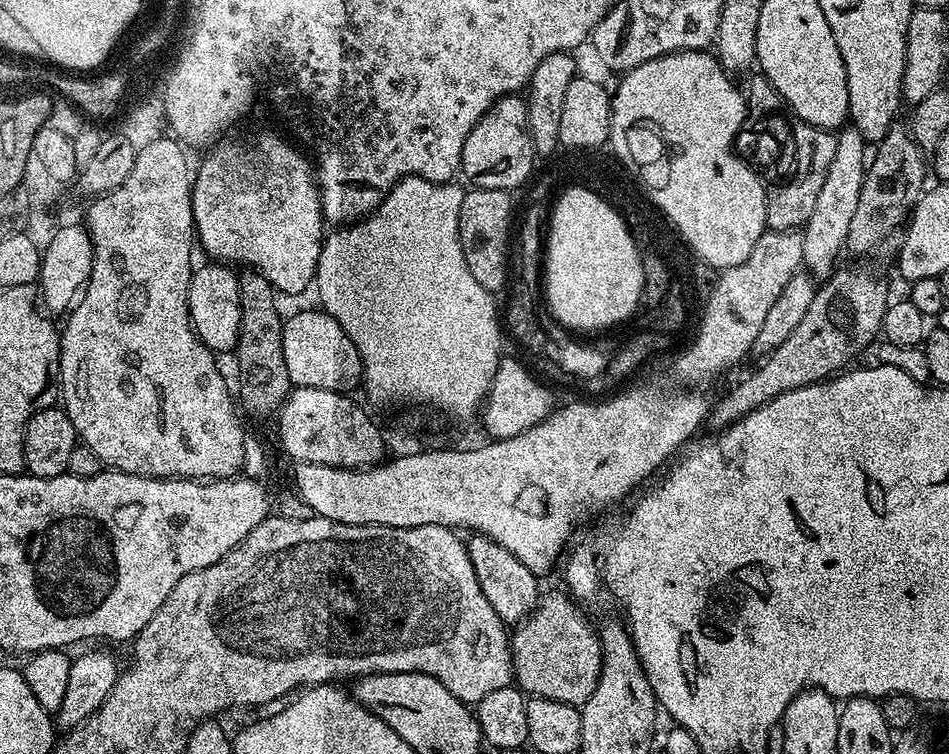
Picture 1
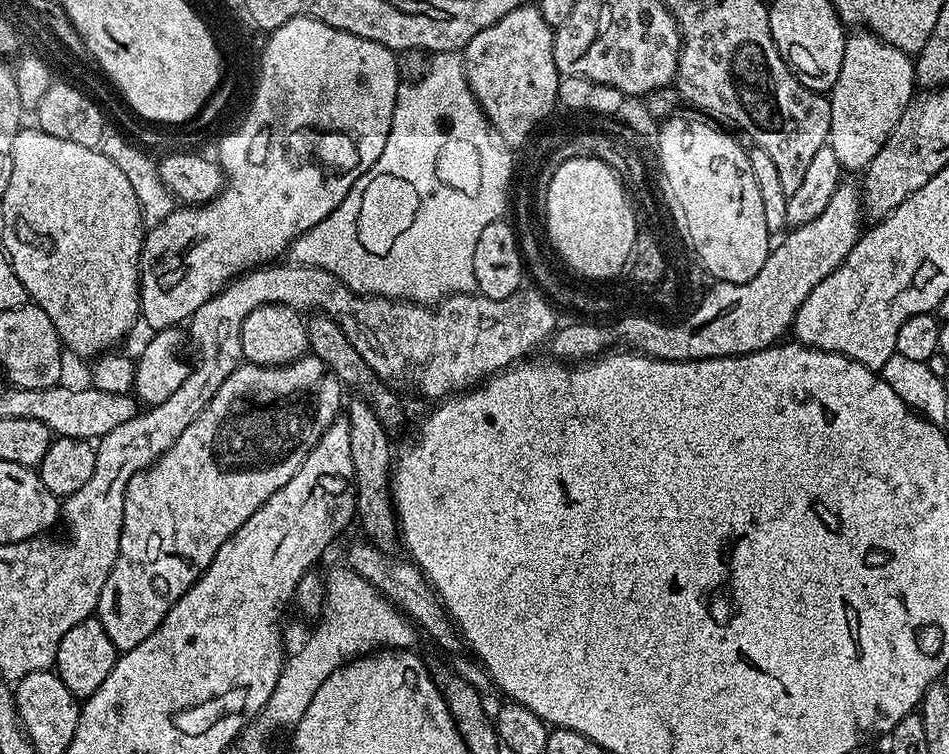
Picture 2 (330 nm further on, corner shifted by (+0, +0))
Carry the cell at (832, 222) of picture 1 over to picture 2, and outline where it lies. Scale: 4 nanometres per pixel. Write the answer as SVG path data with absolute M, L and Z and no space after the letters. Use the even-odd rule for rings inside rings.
M856 30L844 42L844 57L842 70L838 70L838 82L832 87L830 99L830 130L828 144L834 150L841 169L845 173L863 173L868 164L886 146L886 138L894 134L894 126L898 126L898 118L906 110L906 106L914 99L917 91L916 65L913 57L907 52L890 46L884 40L878 39L867 30Z

